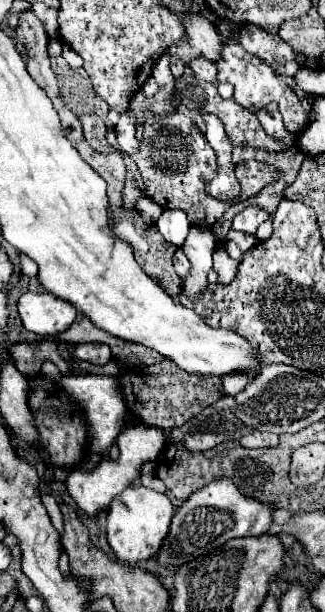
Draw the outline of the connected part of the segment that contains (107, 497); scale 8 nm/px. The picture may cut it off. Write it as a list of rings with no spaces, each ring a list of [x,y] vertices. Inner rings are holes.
[[[137,424],[137,426],[129,426],[125,428],[119,438],[117,438],[117,444],[119,444],[119,450],[121,450],[121,456],[119,460],[101,460],[101,464],[93,470],[93,472],[79,472],[79,470],[73,470],[71,476],[67,478],[67,490],[69,490],[69,496],[77,502],[77,506],[89,516],[89,518],[95,518],[99,514],[99,510],[107,510],[111,500],[115,496],[119,496],[127,486],[131,486],[139,476],[141,476],[141,468],[143,464],[155,460],[163,446],[165,446],[165,438],[163,438],[163,430],[161,428],[147,428],[143,424]]]

